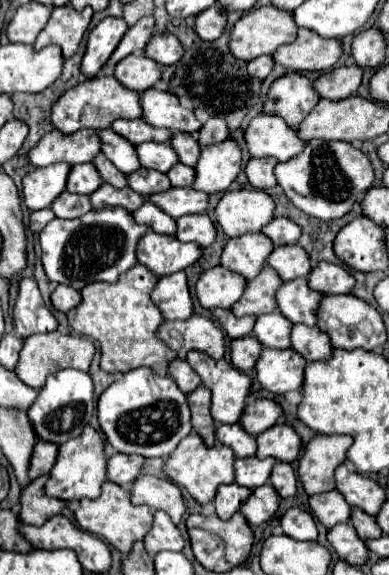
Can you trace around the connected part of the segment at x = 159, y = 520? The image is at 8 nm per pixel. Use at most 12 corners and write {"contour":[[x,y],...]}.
{"contour":[[153,512],[147,554],[181,552],[185,540],[165,512]]}

